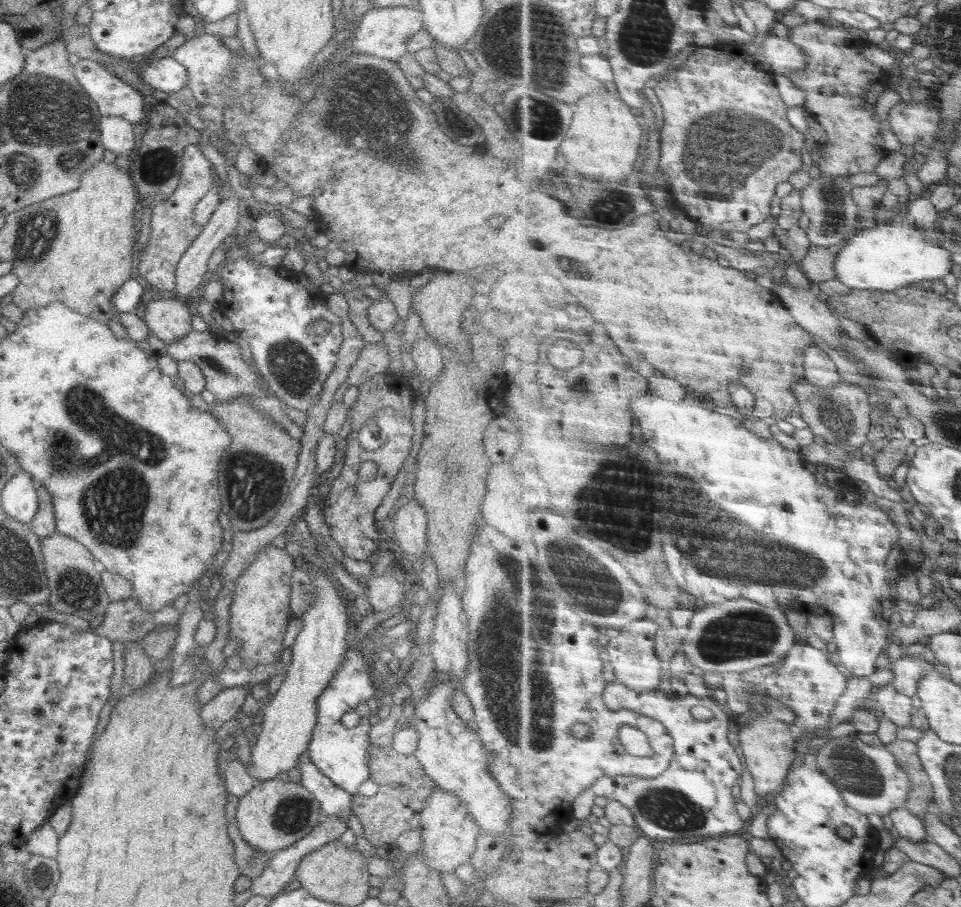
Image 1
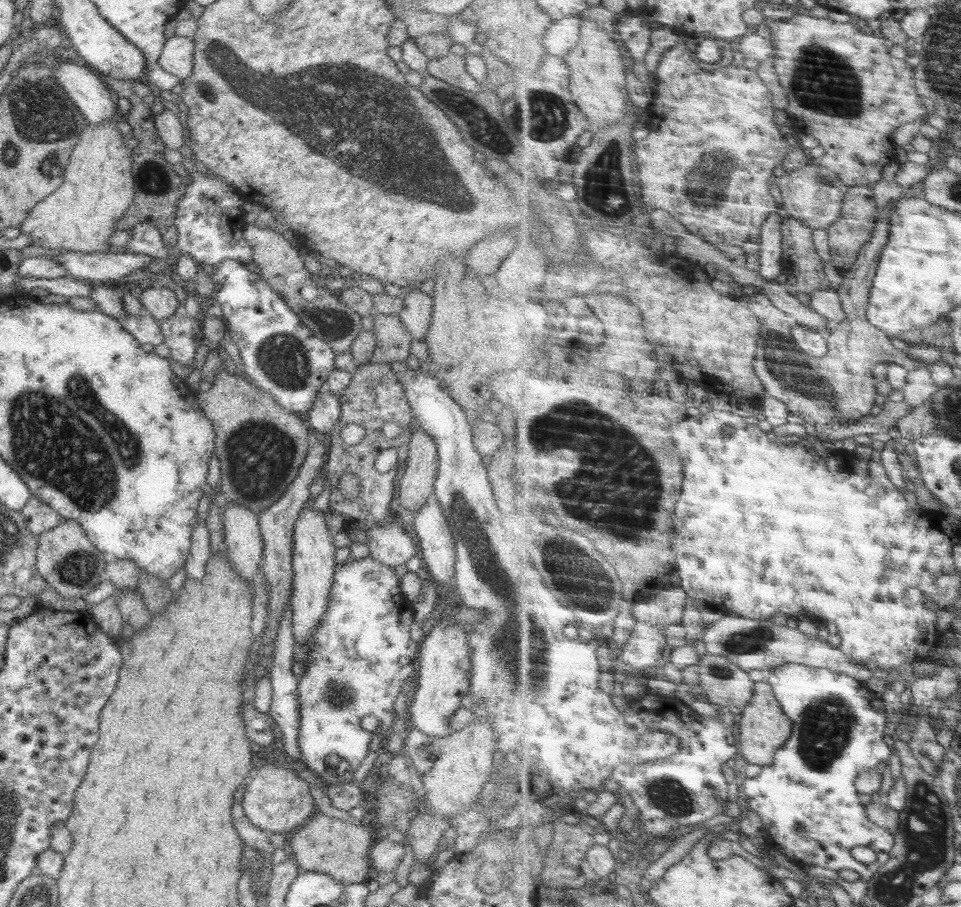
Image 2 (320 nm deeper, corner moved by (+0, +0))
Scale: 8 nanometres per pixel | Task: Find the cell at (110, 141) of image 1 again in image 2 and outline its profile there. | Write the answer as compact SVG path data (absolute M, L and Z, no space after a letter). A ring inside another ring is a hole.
M67 60L51 69L51 78L80 108L80 113L90 125L96 126L102 122L115 122L119 119L112 93L88 67Z

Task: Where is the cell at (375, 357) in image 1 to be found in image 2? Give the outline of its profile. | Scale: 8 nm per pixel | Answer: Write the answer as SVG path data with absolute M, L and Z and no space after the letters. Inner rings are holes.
M373 313L376 346L370 363L403 362L409 357L411 336L397 314Z

